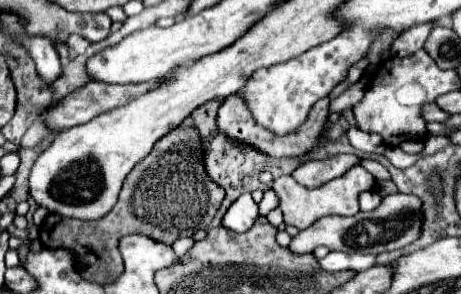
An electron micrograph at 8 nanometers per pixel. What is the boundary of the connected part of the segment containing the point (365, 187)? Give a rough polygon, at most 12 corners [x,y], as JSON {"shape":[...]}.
{"shape":[[361,165],[307,189],[273,181],[287,225],[307,229],[325,215],[355,215],[377,189]]}

